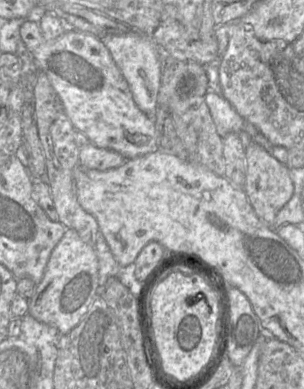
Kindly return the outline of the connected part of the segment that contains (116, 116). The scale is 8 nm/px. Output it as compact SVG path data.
M28 20L20 27L20 38L32 54L38 71L48 77L75 130L85 134L92 144L98 148L114 150L126 160L159 149L158 133L153 118L143 113L135 104L128 83L101 39L90 33L71 29L56 39L45 40L39 24Z

